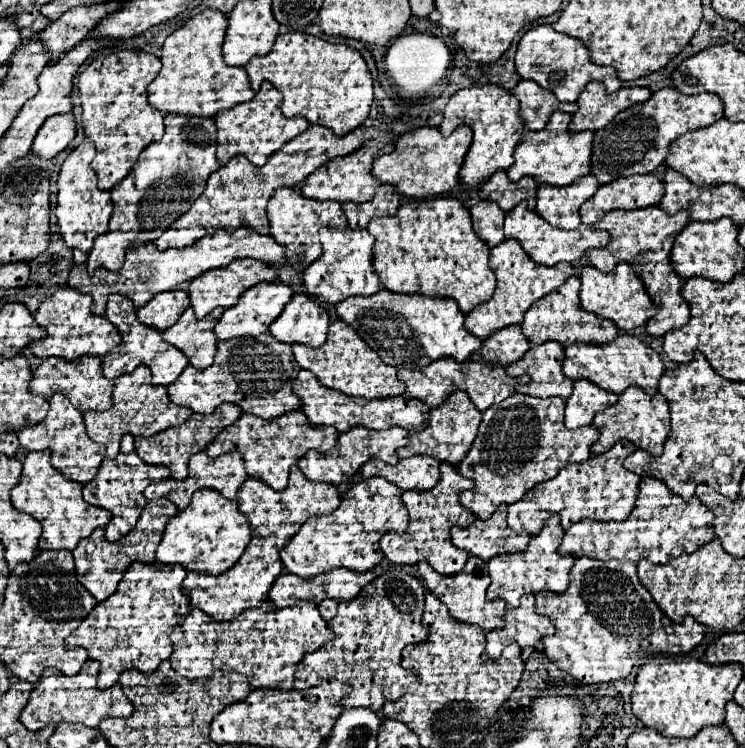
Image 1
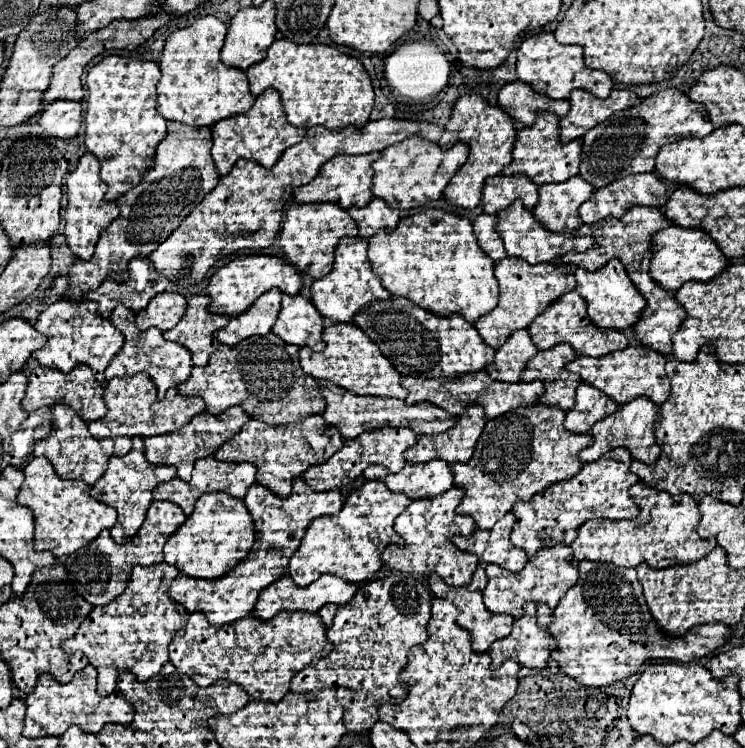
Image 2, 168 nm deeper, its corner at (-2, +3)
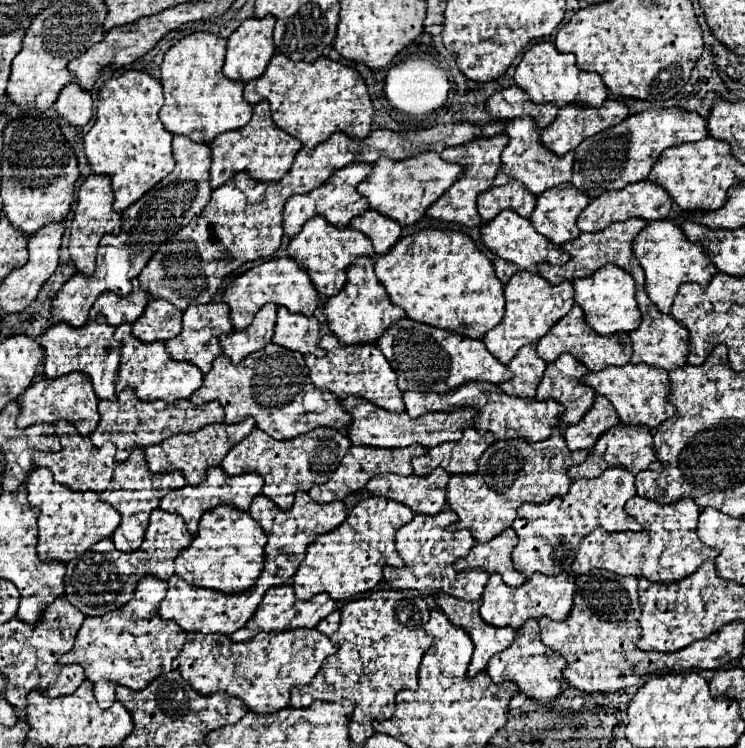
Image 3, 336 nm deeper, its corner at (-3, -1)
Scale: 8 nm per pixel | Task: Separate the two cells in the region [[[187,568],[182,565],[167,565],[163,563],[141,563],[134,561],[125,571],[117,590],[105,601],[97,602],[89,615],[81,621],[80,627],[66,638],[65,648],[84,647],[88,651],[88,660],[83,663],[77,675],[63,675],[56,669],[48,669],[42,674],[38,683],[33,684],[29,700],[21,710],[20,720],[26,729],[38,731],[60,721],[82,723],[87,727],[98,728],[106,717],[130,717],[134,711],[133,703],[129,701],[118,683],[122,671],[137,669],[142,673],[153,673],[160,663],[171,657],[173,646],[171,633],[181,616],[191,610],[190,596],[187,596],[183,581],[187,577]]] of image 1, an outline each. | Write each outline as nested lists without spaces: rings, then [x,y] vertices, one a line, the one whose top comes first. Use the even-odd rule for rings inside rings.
[[[134,561],[125,571],[117,590],[105,601],[97,602],[89,615],[81,621],[80,627],[66,638],[65,648],[84,647],[88,651],[88,658],[99,661],[97,686],[101,690],[115,685],[122,671],[137,669],[142,673],[153,673],[160,663],[171,657],[173,652],[171,633],[176,624],[180,623],[181,616],[192,608],[190,596],[187,596],[186,588],[183,588],[187,572],[187,568],[182,565]]]
[[[88,658],[77,675],[63,675],[56,669],[48,669],[42,674],[38,683],[33,684],[29,700],[21,710],[20,720],[26,729],[38,731],[60,721],[82,723],[87,727],[98,728],[106,717],[130,717],[134,711],[133,703],[129,701],[120,683],[101,690],[97,686],[99,661]]]

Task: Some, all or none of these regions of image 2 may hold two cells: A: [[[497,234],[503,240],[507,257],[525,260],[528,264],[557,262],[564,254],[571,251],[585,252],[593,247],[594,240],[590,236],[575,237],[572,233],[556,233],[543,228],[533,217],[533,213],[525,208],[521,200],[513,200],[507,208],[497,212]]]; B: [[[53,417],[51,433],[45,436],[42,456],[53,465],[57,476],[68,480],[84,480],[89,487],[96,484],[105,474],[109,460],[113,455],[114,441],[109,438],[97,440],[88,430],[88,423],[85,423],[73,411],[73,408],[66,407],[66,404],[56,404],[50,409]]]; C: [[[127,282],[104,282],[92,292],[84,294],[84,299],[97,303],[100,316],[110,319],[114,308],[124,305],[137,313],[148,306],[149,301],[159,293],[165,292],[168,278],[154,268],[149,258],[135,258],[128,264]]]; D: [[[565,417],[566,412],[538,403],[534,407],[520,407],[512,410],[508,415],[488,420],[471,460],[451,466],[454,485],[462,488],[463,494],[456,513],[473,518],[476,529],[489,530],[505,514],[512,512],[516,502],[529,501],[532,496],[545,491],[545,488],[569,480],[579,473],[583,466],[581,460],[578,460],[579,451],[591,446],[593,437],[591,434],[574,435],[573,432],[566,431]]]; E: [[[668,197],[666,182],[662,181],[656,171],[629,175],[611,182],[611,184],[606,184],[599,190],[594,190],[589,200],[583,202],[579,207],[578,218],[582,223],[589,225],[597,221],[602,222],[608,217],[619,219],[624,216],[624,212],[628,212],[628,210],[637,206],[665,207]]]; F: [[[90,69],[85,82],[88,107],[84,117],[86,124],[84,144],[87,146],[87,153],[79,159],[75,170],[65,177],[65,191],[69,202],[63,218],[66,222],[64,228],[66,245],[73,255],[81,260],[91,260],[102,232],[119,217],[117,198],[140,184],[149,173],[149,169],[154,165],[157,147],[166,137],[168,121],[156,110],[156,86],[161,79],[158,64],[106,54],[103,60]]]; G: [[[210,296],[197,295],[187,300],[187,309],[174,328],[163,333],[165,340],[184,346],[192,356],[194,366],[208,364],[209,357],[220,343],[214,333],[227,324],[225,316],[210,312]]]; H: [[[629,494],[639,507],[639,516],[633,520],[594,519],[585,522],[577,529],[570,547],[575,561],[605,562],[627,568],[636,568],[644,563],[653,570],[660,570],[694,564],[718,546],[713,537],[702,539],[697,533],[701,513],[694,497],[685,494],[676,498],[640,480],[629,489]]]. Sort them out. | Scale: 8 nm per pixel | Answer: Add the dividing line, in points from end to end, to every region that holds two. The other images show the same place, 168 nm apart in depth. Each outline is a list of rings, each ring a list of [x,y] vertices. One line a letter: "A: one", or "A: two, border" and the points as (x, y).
A: one
B: one
C: one
D: one
E: one
F: two, border (87, 151), (100, 163), (99, 176), (107, 186), (104, 197), (115, 201)
G: one
H: one

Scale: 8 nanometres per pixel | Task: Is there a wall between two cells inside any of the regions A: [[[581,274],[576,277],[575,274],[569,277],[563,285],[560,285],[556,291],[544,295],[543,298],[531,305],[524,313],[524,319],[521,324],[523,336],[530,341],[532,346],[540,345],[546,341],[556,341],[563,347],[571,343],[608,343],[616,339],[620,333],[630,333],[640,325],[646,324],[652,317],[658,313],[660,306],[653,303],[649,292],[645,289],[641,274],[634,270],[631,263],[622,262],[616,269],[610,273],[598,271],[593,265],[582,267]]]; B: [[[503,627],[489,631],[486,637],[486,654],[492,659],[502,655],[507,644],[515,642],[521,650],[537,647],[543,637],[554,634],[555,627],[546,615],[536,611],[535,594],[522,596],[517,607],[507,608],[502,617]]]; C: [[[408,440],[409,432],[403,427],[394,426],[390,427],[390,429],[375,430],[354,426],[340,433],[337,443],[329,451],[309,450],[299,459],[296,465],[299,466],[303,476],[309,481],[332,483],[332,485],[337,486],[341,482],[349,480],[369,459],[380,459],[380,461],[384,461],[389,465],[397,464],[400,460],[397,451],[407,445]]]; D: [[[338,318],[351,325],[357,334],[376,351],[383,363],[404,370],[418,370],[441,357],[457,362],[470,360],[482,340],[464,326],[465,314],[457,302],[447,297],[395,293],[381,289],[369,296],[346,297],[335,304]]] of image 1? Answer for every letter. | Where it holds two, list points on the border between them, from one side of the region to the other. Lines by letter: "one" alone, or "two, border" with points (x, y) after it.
A: two, border (579, 276), (580, 287), (577, 296), (580, 304), (586, 310), (609, 319), (621, 332)
B: one
C: one
D: one

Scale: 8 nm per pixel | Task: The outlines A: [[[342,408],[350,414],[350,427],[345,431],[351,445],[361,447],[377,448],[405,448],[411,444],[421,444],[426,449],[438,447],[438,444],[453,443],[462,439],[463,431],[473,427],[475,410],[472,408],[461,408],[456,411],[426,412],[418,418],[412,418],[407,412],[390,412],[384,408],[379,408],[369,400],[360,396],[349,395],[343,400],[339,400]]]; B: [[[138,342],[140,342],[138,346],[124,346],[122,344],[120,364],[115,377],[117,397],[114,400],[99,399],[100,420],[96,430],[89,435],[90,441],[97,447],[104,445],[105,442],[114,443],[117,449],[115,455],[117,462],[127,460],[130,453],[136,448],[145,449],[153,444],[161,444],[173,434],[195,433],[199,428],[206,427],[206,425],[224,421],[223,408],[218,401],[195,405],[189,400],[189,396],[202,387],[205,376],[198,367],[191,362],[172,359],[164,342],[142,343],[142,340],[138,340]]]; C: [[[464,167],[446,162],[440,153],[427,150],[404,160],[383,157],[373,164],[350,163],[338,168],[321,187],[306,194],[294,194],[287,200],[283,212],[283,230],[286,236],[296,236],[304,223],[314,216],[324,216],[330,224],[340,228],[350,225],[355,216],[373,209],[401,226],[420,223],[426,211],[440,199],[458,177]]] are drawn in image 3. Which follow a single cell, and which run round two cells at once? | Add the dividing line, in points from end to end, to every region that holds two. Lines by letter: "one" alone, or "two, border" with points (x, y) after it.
A: one
B: two, border (117, 393), (128, 387), (146, 401), (161, 399), (171, 404), (180, 398), (188, 399)
C: two, border (373, 164), (370, 173), (357, 186), (357, 191), (368, 202), (370, 208)

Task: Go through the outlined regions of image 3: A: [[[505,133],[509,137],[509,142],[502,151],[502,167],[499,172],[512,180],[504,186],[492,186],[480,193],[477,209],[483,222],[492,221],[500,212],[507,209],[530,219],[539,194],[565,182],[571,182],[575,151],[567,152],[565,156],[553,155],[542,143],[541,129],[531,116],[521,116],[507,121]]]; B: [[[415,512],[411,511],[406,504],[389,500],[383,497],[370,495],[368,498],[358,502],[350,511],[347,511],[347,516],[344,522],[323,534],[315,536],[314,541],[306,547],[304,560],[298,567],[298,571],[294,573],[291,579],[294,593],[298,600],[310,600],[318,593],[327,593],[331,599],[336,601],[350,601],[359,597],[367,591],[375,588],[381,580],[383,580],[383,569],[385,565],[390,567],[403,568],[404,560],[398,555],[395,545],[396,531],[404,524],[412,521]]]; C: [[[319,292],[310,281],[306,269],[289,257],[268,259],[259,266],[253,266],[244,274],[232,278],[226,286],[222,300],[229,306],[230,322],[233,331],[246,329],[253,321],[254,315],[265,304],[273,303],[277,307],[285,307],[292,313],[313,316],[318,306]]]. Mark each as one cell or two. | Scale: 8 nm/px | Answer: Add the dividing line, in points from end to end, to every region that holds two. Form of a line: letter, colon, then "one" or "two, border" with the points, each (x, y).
A: two, border (512, 179), (520, 181), (536, 197)
B: one
C: one

